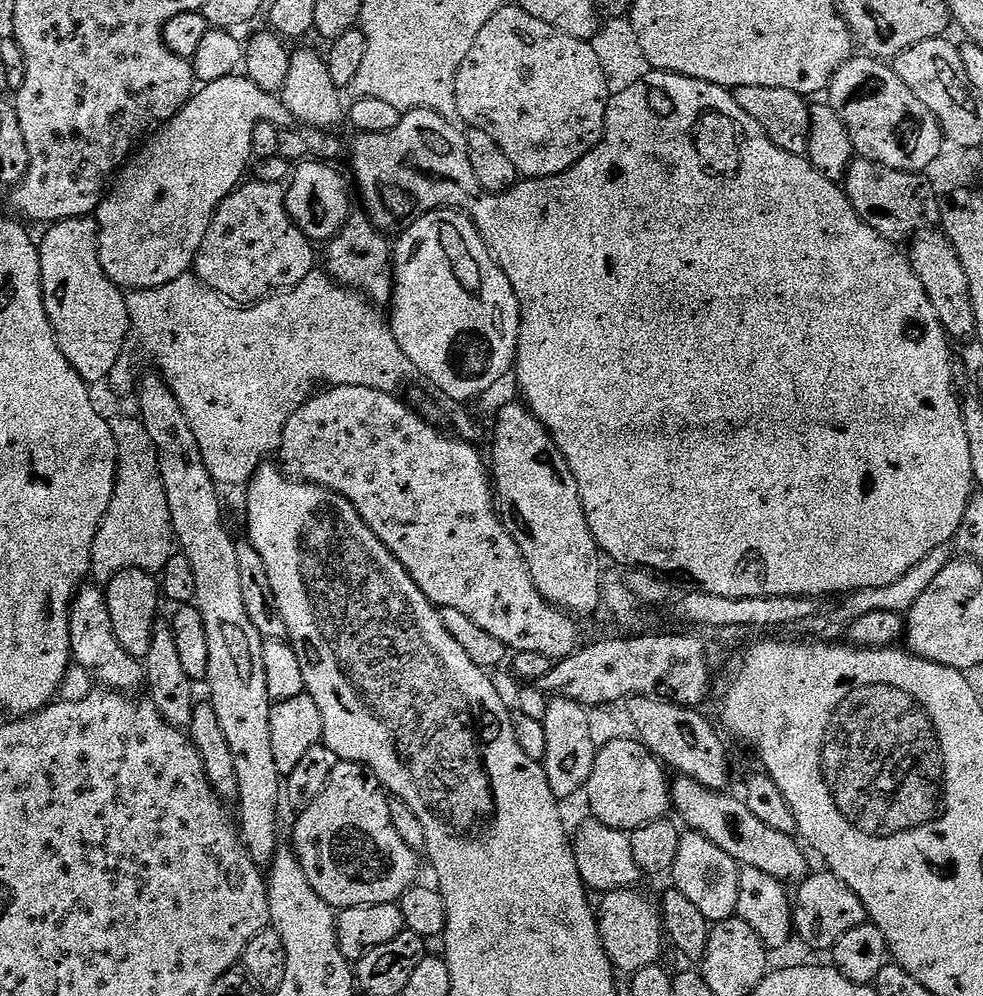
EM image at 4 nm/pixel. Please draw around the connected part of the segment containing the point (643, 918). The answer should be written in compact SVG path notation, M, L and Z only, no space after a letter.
M619 888L617 892L606 892L603 893L602 899L604 900L600 904L598 904L598 923L600 925L600 937L602 938L602 946L606 950L606 954L610 958L610 962L612 963L612 967L616 969L617 973L620 974L631 974L633 972L637 972L638 970L642 970L646 966L650 966L651 964L660 964L662 958L660 955L663 954L664 948L666 949L666 937L664 934L664 923L660 921L660 906L659 903L655 899L651 900L648 896L643 896L642 893L636 892L640 890L633 890L632 888Z

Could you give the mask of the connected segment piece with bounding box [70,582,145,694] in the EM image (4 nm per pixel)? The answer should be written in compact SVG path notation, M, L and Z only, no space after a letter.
M92 582L85 583L72 600L72 621L70 622L70 646L72 647L72 658L77 665L85 668L92 676L93 681L101 689L110 692L123 692L132 694L136 687L145 683L144 665L141 661L135 660L122 645L114 634L114 622L110 622L110 610L108 609L108 597L103 587L95 588Z

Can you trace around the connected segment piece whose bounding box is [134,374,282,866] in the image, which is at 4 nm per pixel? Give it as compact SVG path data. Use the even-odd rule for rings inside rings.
M141 375L138 387L134 392L134 400L140 403L138 419L146 426L146 434L154 441L158 450L158 466L162 474L162 482L166 490L166 502L170 506L172 534L179 551L194 566L194 582L196 583L196 599L194 606L202 614L202 622L206 622L206 638L210 638L210 670L206 687L212 691L210 703L218 714L218 722L222 722L222 730L226 734L226 742L230 742L230 751L234 754L234 766L238 769L238 827L240 840L244 849L250 854L255 864L271 865L276 857L276 849L281 847L280 840L280 804L282 808L282 777L278 766L274 766L274 749L270 746L270 710L273 701L266 690L266 670L262 666L264 640L254 630L254 622L246 614L246 605L242 602L242 589L238 575L238 550L234 536L228 533L224 525L224 512L220 509L218 485L212 479L210 470L206 470L206 462L202 462L202 454L198 450L198 438L194 438L194 430L190 430L190 422L178 406L178 398L170 390L163 376Z

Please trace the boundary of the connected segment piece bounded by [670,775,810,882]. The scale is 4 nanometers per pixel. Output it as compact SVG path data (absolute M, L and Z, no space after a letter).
M677 775L671 781L670 791L672 808L684 819L683 827L710 838L714 846L726 850L726 854L730 854L730 858L734 858L737 864L762 870L762 874L770 874L781 882L799 882L810 875L808 860L803 852L805 849L798 843L797 837L781 834L754 818L754 814L750 814L750 810L744 805L743 799L736 797L735 800L728 796L727 791L712 792L706 786L682 775Z

